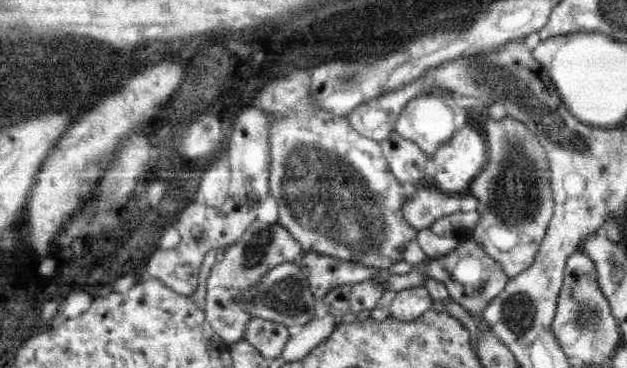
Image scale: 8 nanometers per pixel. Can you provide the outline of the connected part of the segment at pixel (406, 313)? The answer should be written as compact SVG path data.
M425 286L404 289L397 293L390 306L390 315L401 322L416 320L433 307L433 299Z

